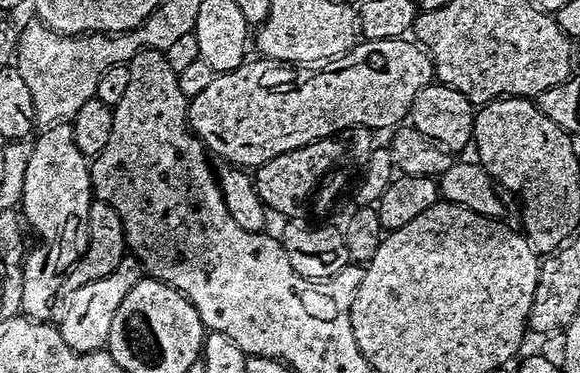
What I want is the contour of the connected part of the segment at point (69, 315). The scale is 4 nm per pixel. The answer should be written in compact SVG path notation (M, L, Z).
M127 255L118 264L116 271L104 275L104 279L92 279L92 283L84 283L84 287L69 290L70 302L62 313L62 321L57 322L64 343L78 354L105 350L116 307L124 303L124 295L128 295L128 291L132 291L132 287L136 287L136 283L142 280L143 276L139 262L133 256Z

